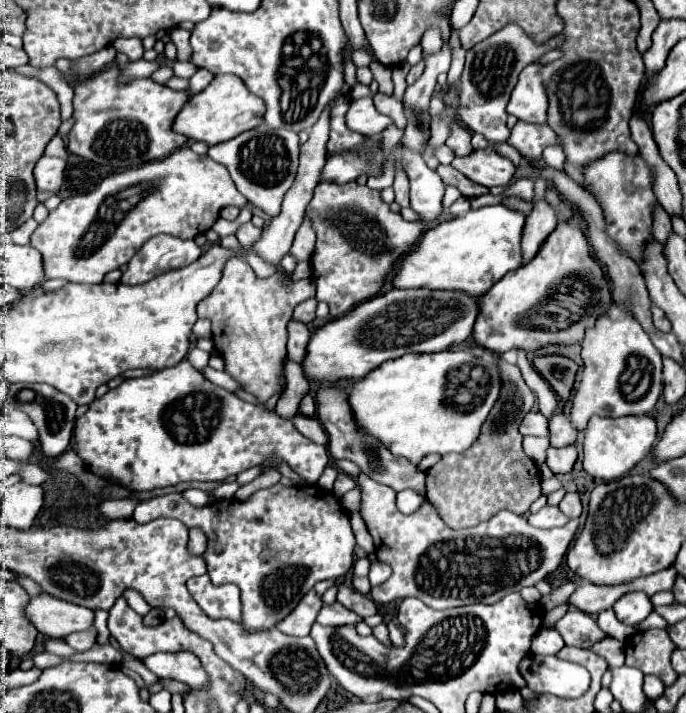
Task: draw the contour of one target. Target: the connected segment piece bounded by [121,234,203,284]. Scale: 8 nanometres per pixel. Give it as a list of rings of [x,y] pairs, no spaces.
[[[169,234],[153,236],[143,244],[141,252],[137,252],[137,256],[133,256],[133,260],[127,264],[121,282],[123,284],[149,282],[163,272],[193,264],[197,256],[201,256],[201,252],[203,250],[195,244],[195,240],[183,240]]]

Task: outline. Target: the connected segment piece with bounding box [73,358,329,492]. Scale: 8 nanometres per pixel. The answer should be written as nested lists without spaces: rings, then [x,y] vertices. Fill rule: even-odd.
[[[187,358],[177,366],[153,370],[143,378],[123,380],[103,398],[93,400],[89,404],[89,410],[75,422],[73,448],[85,460],[87,468],[97,468],[97,476],[113,476],[123,486],[135,492],[147,492],[191,480],[207,482],[237,476],[239,472],[261,464],[261,460],[265,460],[269,452],[277,452],[277,456],[281,456],[291,466],[291,470],[307,482],[317,482],[329,462],[325,446],[319,446],[305,438],[289,420],[271,416],[269,410],[249,404],[233,392],[211,384],[201,370],[189,364]]]

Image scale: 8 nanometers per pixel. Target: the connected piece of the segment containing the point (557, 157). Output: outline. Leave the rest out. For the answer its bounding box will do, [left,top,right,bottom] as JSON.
[543,144,565,170]

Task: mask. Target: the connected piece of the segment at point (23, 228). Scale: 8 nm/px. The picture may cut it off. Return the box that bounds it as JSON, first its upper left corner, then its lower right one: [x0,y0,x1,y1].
[9,218,37,244]

